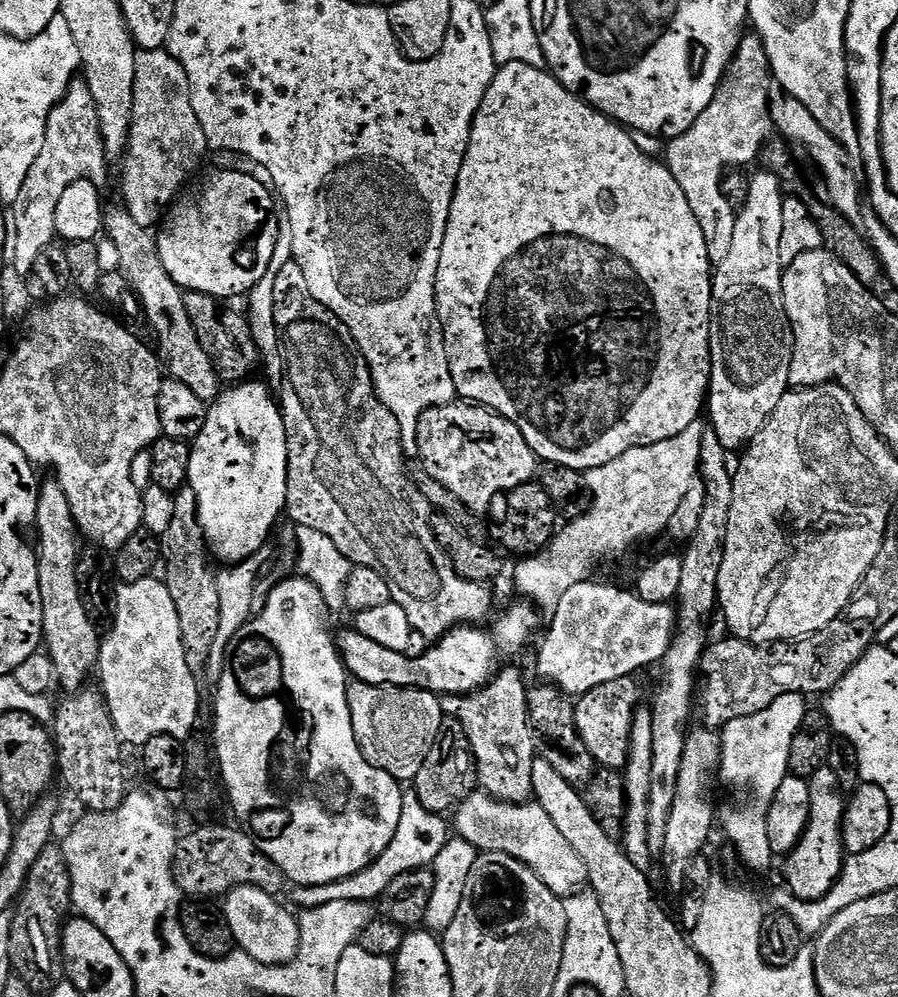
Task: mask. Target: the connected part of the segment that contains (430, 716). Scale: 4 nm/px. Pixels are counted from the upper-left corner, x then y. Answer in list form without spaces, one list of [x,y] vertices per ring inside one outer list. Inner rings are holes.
[[[356,682],[351,685],[348,702],[352,705],[356,739],[359,740],[360,748],[368,761],[401,782],[412,782],[427,769],[424,767],[427,766],[428,759],[430,764],[437,751],[436,739],[444,728],[444,720],[446,721],[444,706],[437,693],[427,688],[378,688],[375,684]]]

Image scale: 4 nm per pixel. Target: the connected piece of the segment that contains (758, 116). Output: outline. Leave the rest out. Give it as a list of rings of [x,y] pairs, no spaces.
[[[736,100],[736,104],[728,104],[728,108],[711,104],[701,114],[700,120],[694,122],[690,131],[667,141],[668,168],[676,176],[676,181],[684,187],[692,208],[700,208],[700,212],[704,212],[704,216],[708,216],[708,220],[715,224],[717,233],[731,233],[738,215],[737,209],[732,209],[724,193],[726,178],[720,174],[720,168],[736,170],[743,164],[754,163],[764,143],[766,148],[773,139],[771,136],[774,136],[771,108],[764,108],[764,100],[756,100],[756,104],[752,104],[752,100],[748,100],[748,104],[740,104],[740,100]]]

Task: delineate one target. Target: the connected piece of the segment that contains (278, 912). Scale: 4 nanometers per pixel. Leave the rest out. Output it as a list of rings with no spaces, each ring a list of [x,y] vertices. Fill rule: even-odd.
[[[253,884],[235,888],[223,901],[223,919],[236,939],[239,951],[250,954],[263,964],[288,964],[301,950],[302,928],[272,894],[269,889],[255,888]]]

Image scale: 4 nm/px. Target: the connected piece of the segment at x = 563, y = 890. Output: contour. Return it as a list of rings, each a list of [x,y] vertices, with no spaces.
[[[476,790],[472,792],[471,795],[465,797],[465,799],[459,803],[458,807],[455,809],[454,814],[456,814],[456,824],[454,820],[454,828],[460,838],[464,839],[468,843],[472,843],[474,847],[478,848],[481,853],[501,852],[502,854],[510,854],[514,858],[518,858],[519,860],[521,860],[522,863],[529,864],[531,868],[534,868],[537,872],[539,872],[540,877],[542,878],[542,882],[546,882],[546,886],[550,886],[550,890],[552,892],[555,892],[557,896],[561,898],[568,898],[573,894],[580,892],[581,889],[583,889],[585,885],[589,883],[587,862],[584,861],[582,857],[580,857],[580,855],[578,854],[578,850],[576,850],[574,846],[572,846],[570,842],[566,840],[566,838],[562,834],[562,830],[558,830],[558,826],[556,826],[550,818],[550,814],[546,814],[546,810],[538,802],[509,804],[508,801],[497,800],[496,797],[488,795],[488,793],[483,790]]]

